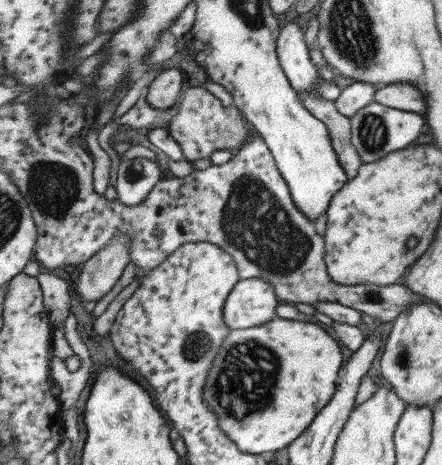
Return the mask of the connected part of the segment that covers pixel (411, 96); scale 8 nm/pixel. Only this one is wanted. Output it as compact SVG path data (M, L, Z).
M390 83L386 86L377 87L373 99L384 107L392 107L411 113L423 115L426 110L422 93L419 88L410 83Z

